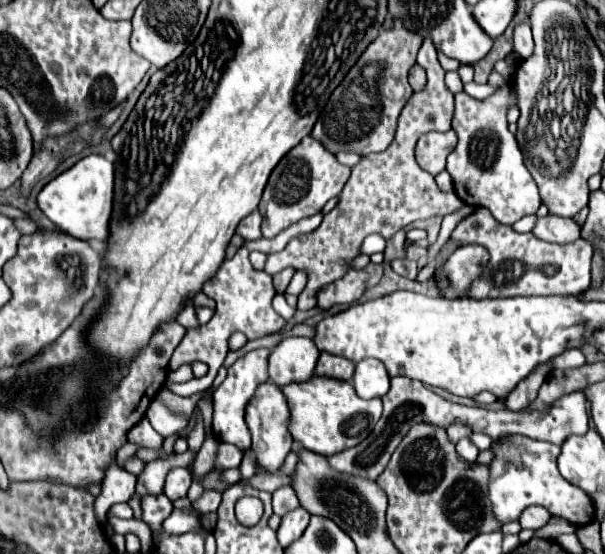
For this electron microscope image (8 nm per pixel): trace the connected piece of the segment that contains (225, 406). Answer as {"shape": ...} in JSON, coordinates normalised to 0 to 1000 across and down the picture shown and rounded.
{"shape":[[[418,630],[395,644],[375,673],[375,684],[355,702],[352,717],[352,782],[359,785],[362,796],[382,800],[392,807],[415,807],[415,782],[405,764],[405,731],[418,717],[421,702],[441,688],[441,644],[445,630]]]}

